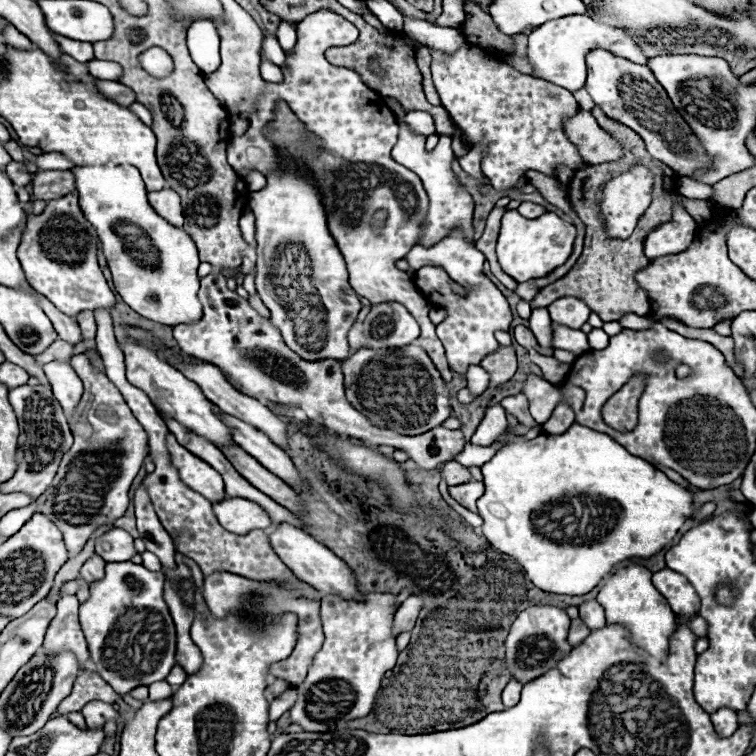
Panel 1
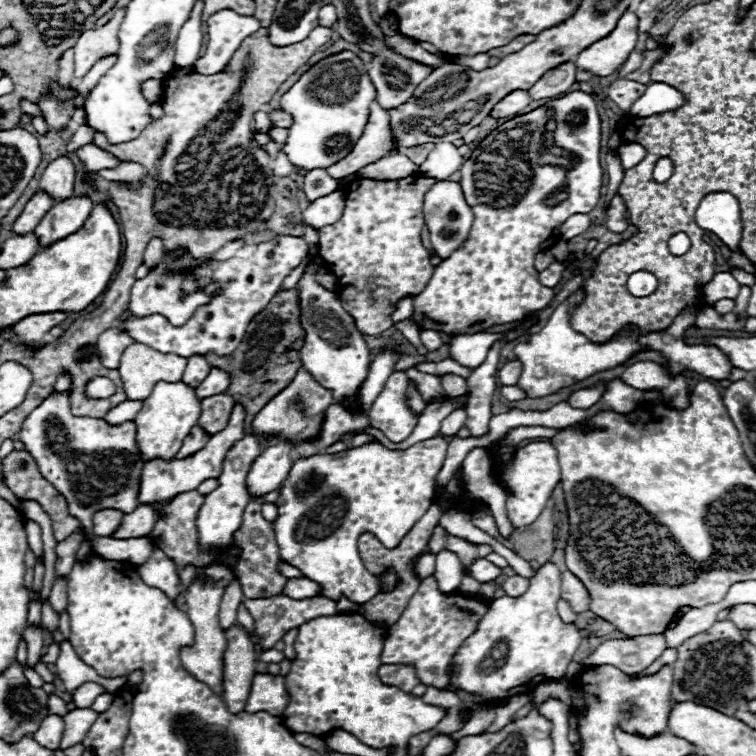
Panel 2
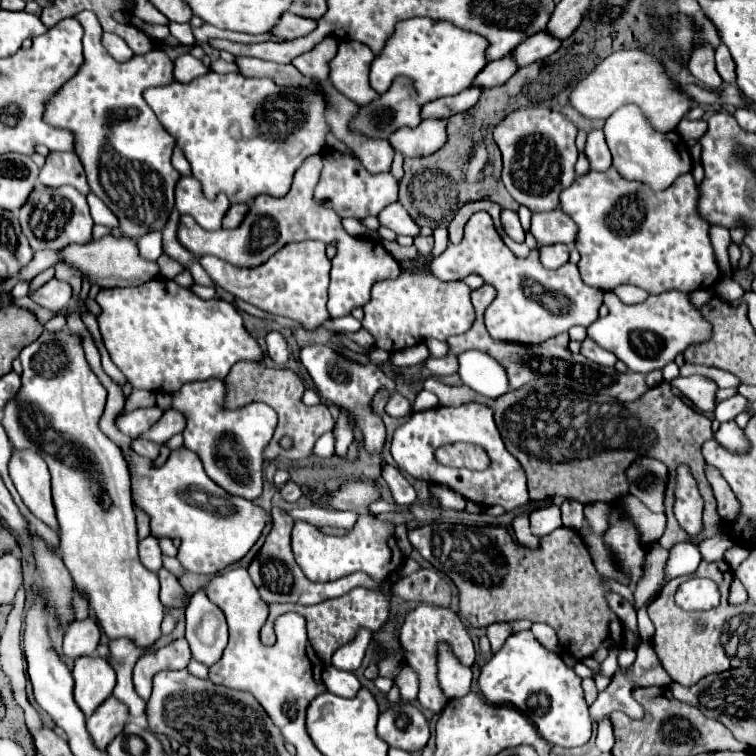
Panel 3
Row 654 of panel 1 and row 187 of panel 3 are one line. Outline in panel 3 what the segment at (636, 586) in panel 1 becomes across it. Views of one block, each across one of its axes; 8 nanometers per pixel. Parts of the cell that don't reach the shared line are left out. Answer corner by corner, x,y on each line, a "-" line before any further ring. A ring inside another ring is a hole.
638,106
618,108
604,124
604,134
608,148
614,158
614,168
628,180
640,180
652,190
668,188
678,176
692,170
692,160
686,142
678,132
658,132
654,126
640,114

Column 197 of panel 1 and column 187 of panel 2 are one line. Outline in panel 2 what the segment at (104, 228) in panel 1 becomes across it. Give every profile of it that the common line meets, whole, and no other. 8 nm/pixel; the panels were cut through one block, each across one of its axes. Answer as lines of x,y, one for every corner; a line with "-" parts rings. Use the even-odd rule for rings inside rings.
180,248
176,252
164,252
162,262
158,262
154,268
150,268
148,276
142,280
136,280
132,286
130,296
130,312
134,316
150,316
150,314
162,314
166,316
174,326
182,326
190,316
202,306
210,304
210,296
204,294
206,284
212,284
212,272
214,264
202,264
200,258
192,258
186,248
-
182,270
190,270
190,274
182,274
-
184,294
188,294
184,298

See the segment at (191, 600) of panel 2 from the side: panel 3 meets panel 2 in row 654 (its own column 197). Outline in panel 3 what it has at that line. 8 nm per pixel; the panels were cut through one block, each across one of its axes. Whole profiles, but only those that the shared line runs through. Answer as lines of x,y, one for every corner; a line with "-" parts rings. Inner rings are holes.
182,176
176,184
176,208
180,214
190,214
204,230
220,230
230,200
224,194
218,194
216,200
208,200
196,178

